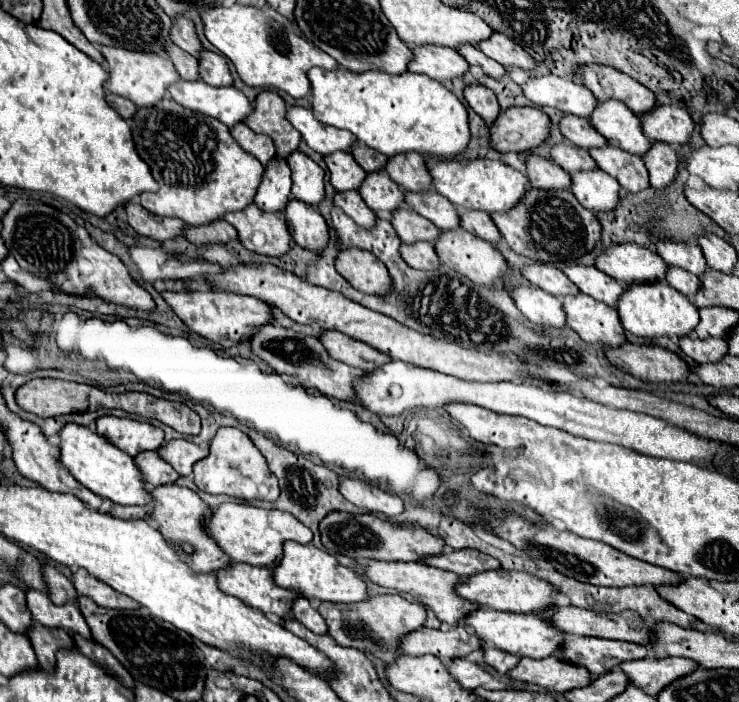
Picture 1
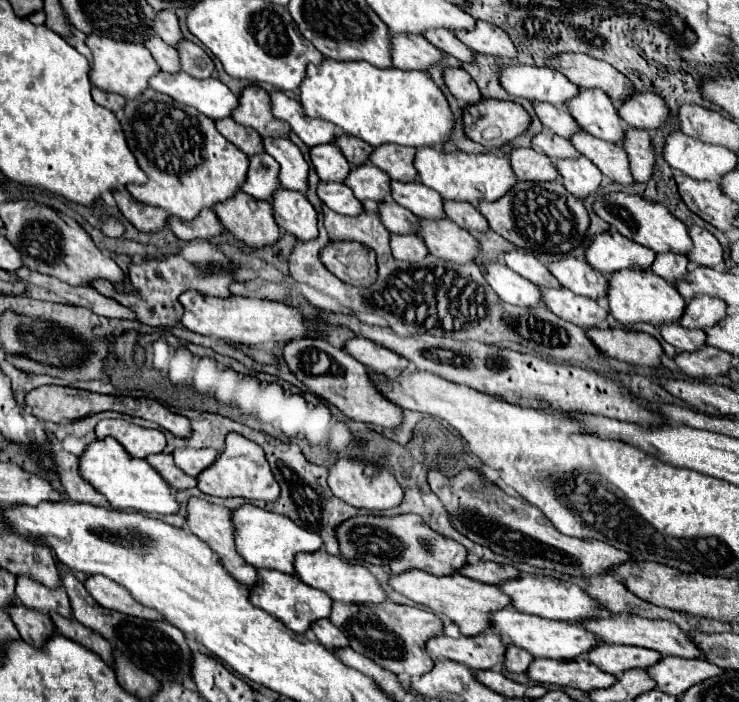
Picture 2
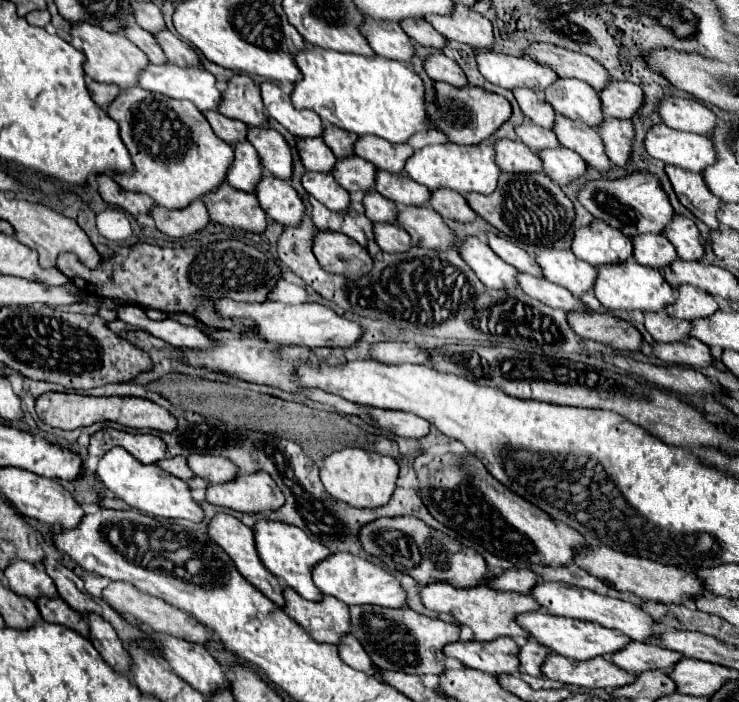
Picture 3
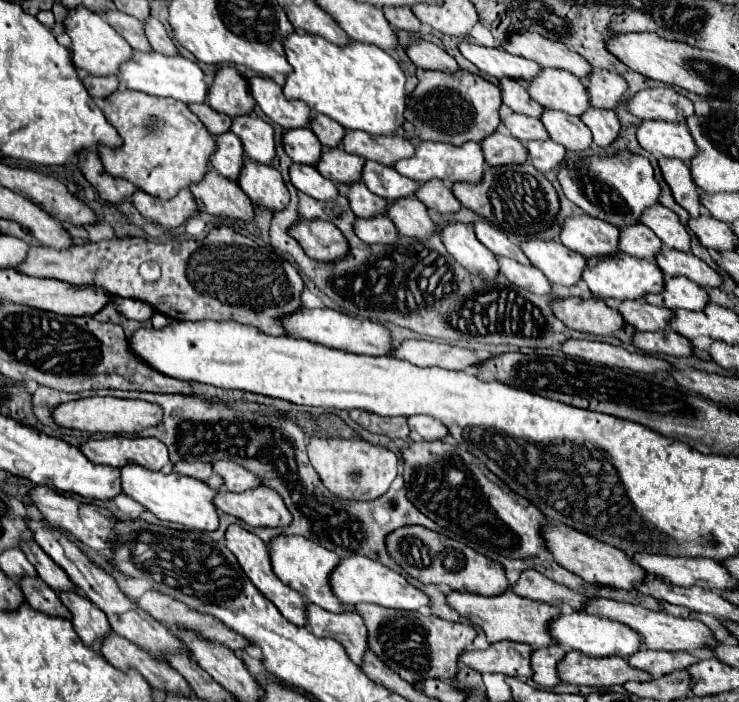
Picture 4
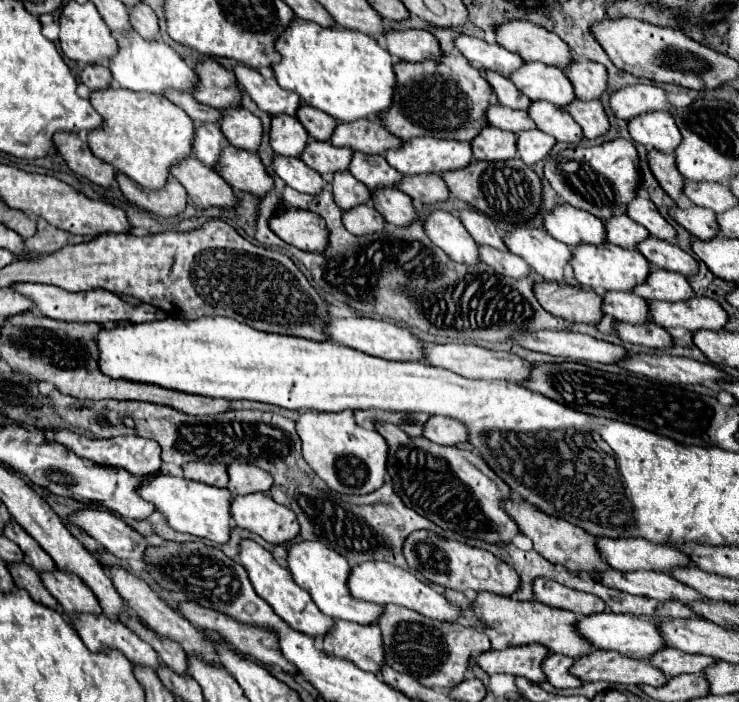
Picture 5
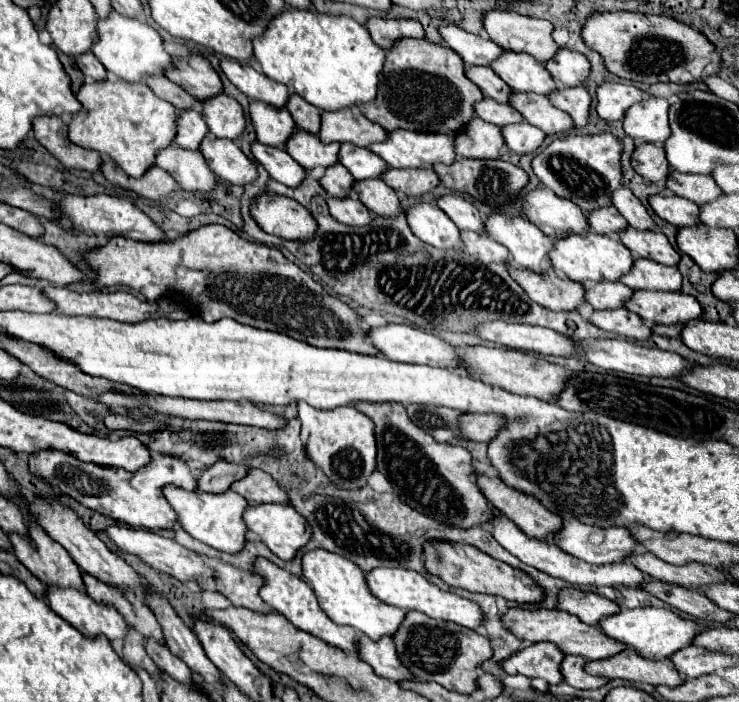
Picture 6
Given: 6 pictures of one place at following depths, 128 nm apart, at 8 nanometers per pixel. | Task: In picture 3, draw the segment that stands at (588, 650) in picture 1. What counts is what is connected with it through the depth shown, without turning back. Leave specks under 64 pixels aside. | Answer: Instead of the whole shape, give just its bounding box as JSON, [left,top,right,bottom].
[610,642,682,676]

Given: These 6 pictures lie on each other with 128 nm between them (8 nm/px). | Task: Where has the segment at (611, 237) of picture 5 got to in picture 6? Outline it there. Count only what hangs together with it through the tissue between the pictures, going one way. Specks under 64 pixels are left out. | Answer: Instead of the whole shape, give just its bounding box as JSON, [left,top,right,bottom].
[586,206,628,236]

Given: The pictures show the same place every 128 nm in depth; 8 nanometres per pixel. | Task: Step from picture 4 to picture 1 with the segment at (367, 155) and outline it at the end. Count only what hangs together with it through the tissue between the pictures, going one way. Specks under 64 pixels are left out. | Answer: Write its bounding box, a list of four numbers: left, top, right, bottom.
[384,152,432,192]

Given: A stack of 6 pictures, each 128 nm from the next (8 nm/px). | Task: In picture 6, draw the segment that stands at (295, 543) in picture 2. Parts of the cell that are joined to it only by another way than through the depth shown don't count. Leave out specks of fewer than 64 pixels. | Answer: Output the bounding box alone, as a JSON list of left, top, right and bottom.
[302,550,406,640]

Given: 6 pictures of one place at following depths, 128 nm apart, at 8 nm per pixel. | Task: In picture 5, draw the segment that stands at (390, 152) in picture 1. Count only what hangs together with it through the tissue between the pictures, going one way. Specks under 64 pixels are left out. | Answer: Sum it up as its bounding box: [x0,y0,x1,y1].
[272,18,396,122]

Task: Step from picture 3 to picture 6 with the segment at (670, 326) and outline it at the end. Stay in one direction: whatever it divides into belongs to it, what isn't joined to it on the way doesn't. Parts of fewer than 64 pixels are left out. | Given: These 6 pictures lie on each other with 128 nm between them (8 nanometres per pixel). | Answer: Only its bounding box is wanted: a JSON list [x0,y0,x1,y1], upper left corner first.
[584,282,632,310]

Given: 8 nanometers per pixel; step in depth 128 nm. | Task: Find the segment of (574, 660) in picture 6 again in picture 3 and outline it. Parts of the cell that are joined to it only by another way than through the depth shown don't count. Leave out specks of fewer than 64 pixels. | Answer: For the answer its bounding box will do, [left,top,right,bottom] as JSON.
[520,640,548,676]

